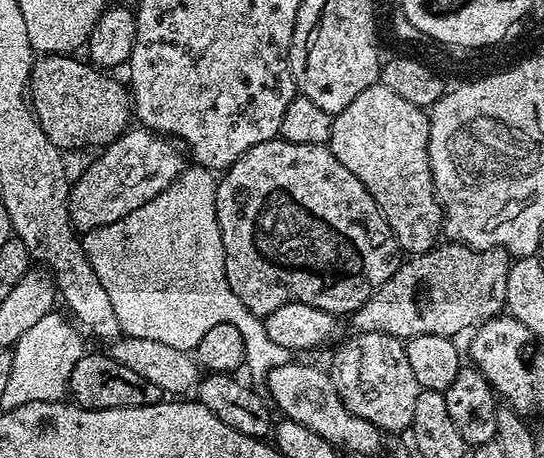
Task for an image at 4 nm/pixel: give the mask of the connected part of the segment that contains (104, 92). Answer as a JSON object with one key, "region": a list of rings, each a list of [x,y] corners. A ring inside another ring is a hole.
{"region":[[[44,54],[33,63],[28,79],[32,113],[46,138],[61,150],[96,148],[103,150],[127,132],[134,120],[129,89],[91,63],[79,64],[72,54]]]}

